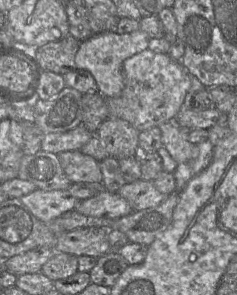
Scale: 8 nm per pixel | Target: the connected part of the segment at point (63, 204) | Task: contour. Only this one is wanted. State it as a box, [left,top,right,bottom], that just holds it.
[18,189,81,223]

